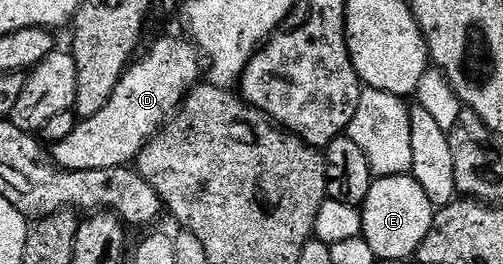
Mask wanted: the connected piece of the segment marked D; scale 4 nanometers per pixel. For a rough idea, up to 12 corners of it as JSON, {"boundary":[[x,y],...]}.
{"boundary":[[187,37],[160,38],[106,108],[51,143],[60,169],[135,163],[201,81]]}

